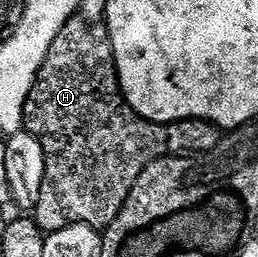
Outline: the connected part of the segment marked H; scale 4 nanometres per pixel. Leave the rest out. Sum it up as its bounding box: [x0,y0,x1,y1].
[23,17,221,233]

